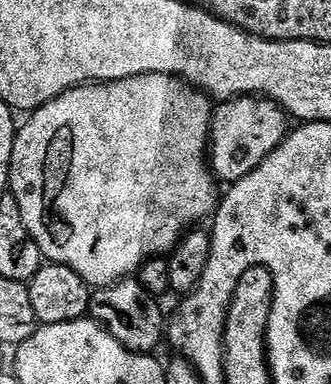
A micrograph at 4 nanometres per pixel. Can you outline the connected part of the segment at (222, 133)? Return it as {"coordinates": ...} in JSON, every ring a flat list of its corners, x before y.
{"coordinates":[[242,96,222,101,214,111,211,131,211,169,214,175,225,184,251,176,251,172,265,163,285,141,285,121,285,111,267,98]]}

